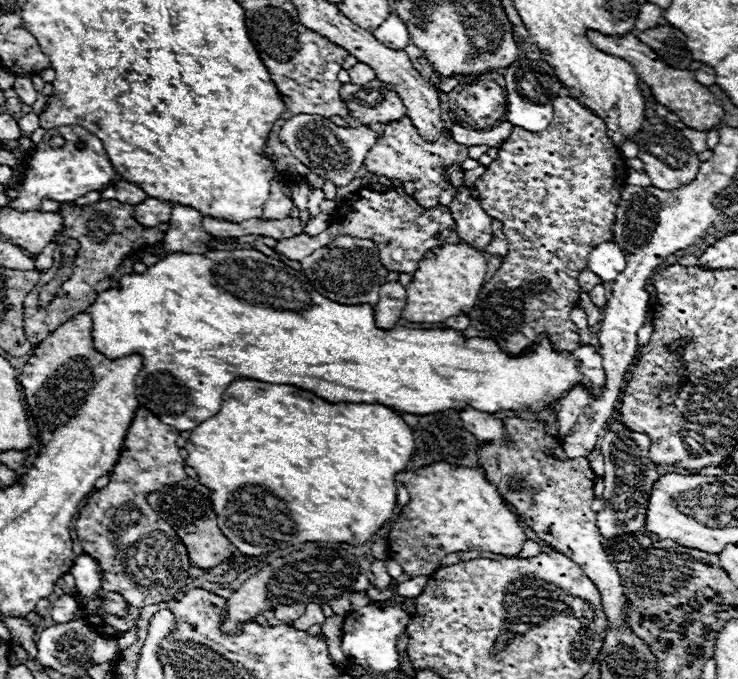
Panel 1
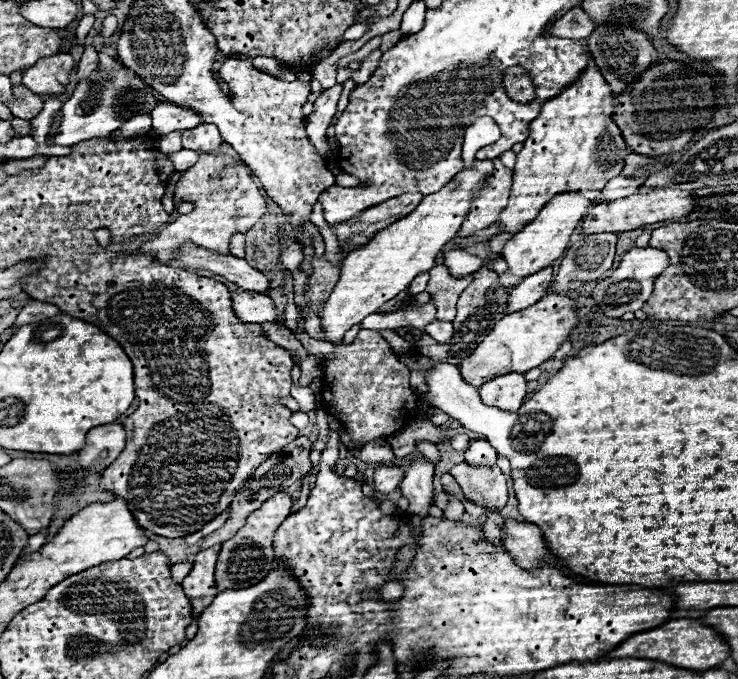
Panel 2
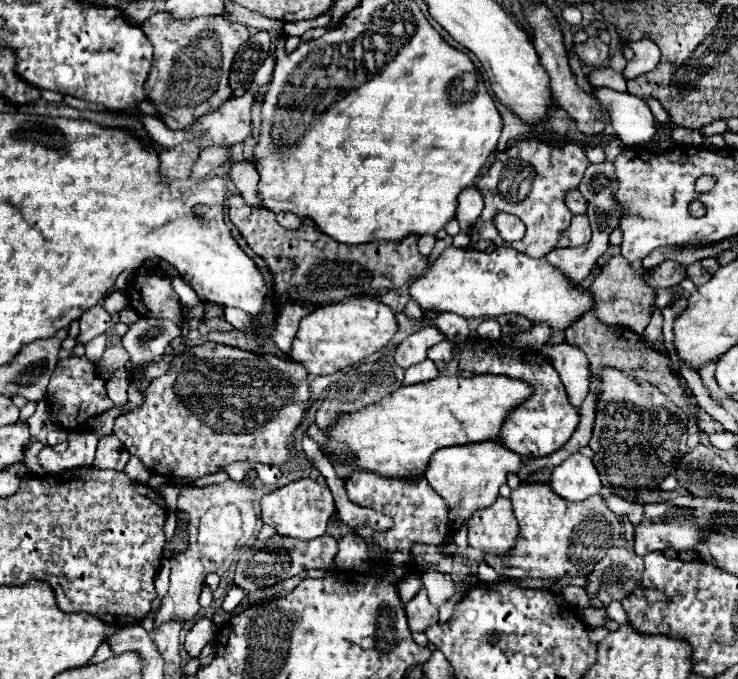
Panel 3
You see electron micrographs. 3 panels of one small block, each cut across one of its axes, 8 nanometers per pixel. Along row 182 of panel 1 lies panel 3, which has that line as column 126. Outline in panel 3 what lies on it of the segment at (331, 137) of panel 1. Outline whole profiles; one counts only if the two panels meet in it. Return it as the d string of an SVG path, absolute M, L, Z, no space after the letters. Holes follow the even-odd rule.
M140 318L130 326L128 334L122 338L122 344L128 350L132 364L144 366L162 360L168 344L180 334L182 328L170 320Z

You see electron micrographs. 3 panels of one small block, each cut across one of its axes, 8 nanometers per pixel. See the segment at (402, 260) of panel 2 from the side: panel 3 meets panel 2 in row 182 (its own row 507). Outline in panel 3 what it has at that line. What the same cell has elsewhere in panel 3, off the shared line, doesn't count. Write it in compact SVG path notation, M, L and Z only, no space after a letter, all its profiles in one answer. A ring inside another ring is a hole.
M486 440L480 444L464 444L452 448L440 448L432 454L430 464L426 468L426 480L430 488L440 494L448 504L448 520L454 530L478 508L486 508L498 496L498 488L506 482L508 472L518 472L522 458L516 452L506 450L502 444L494 440Z

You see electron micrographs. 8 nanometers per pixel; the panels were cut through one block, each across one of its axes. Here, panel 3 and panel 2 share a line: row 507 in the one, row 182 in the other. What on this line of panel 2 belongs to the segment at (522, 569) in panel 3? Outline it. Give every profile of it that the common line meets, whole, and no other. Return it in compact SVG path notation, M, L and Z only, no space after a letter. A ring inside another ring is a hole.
M588 52L586 56L588 56L588 64L580 74L580 78L574 80L570 86L566 86L558 96L546 100L540 106L538 116L530 122L528 138L524 140L524 148L518 152L518 158L516 158L510 200L508 200L508 206L500 212L500 232L490 240L488 252L500 254L504 242L512 238L516 232L520 232L524 224L532 222L532 218L536 218L536 212L540 212L542 206L548 204L548 200L552 200L554 194L560 194L564 190L580 190L580 192L602 190L614 176L622 172L624 158L630 154L630 150L622 138L620 128L612 120L614 96L608 84L604 82L600 70L596 68L592 54Z

